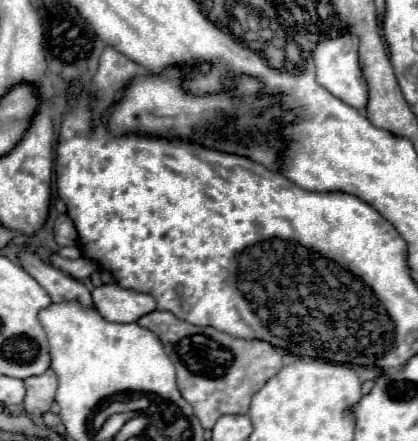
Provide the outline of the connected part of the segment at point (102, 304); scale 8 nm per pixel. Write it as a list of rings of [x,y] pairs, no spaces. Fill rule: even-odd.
[[[115,282],[93,288],[91,296],[101,316],[111,322],[137,322],[141,316],[155,310],[153,296],[121,288]]]

